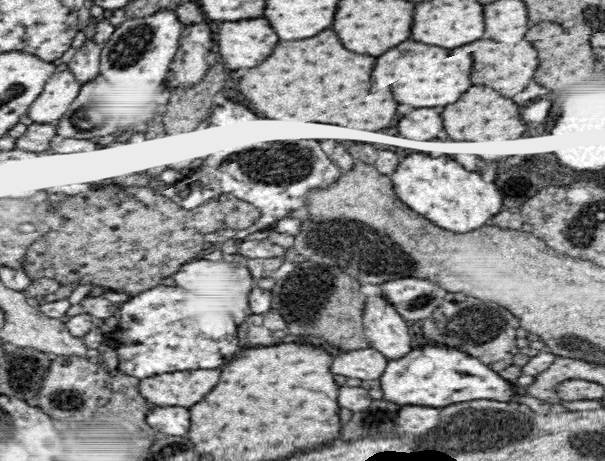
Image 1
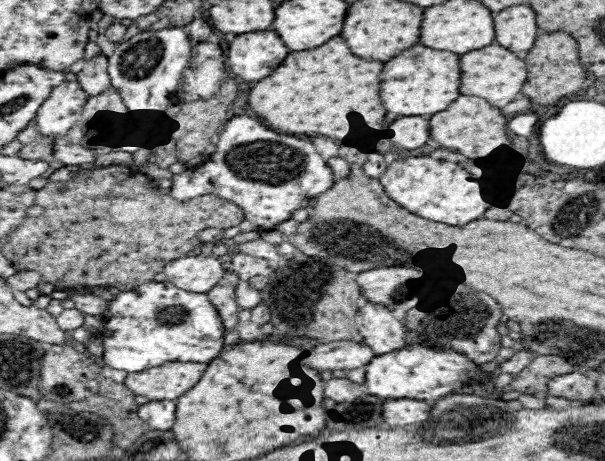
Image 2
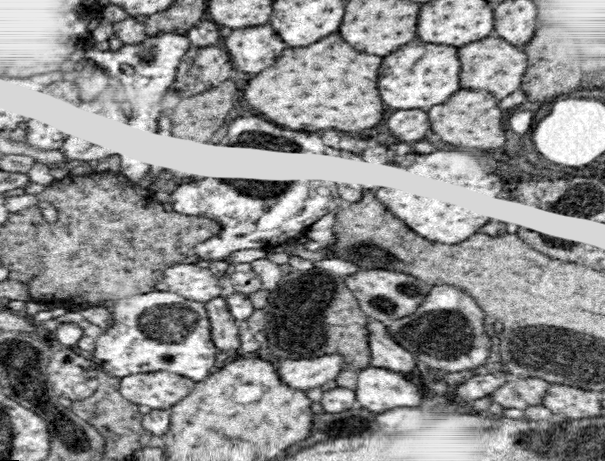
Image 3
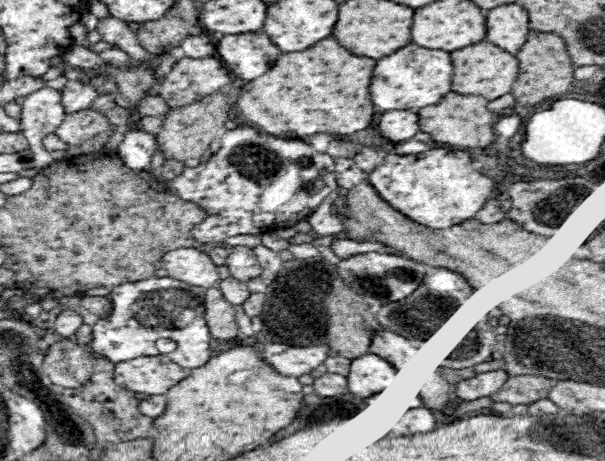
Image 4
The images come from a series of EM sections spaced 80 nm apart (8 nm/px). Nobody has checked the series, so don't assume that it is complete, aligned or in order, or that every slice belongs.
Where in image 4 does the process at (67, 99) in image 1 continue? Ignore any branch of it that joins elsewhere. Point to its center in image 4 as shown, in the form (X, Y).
(42, 113)

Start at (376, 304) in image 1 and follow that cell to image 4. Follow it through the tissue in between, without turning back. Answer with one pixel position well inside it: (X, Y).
(434, 389)

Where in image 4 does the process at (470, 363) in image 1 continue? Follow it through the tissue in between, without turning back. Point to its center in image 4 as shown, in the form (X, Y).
(369, 375)

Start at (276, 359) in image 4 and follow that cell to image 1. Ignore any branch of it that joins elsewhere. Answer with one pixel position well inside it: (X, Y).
(367, 363)

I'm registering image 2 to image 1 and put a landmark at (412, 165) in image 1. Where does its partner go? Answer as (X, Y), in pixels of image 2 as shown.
(401, 165)

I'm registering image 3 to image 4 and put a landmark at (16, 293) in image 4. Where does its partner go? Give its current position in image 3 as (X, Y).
(20, 305)

